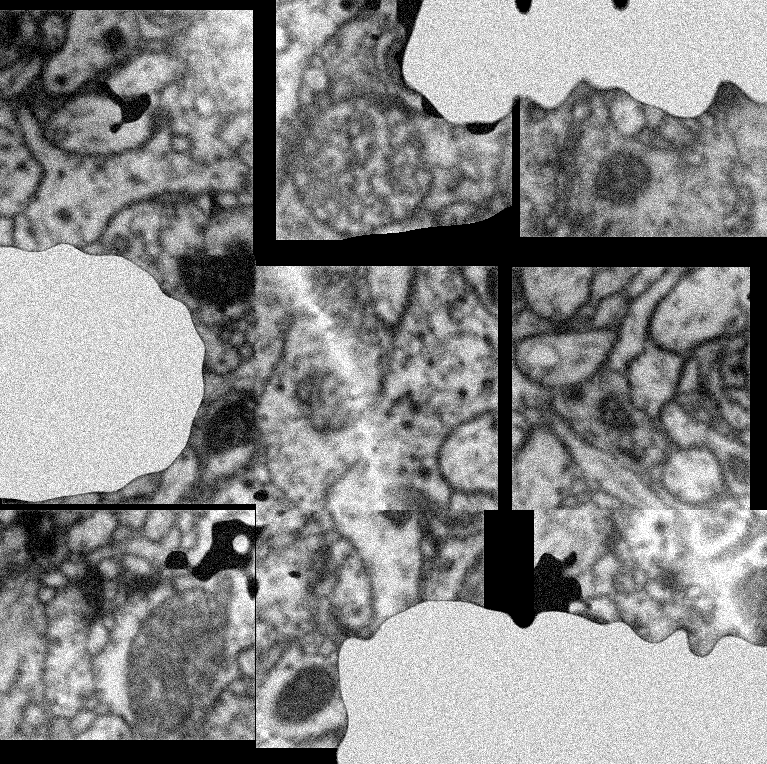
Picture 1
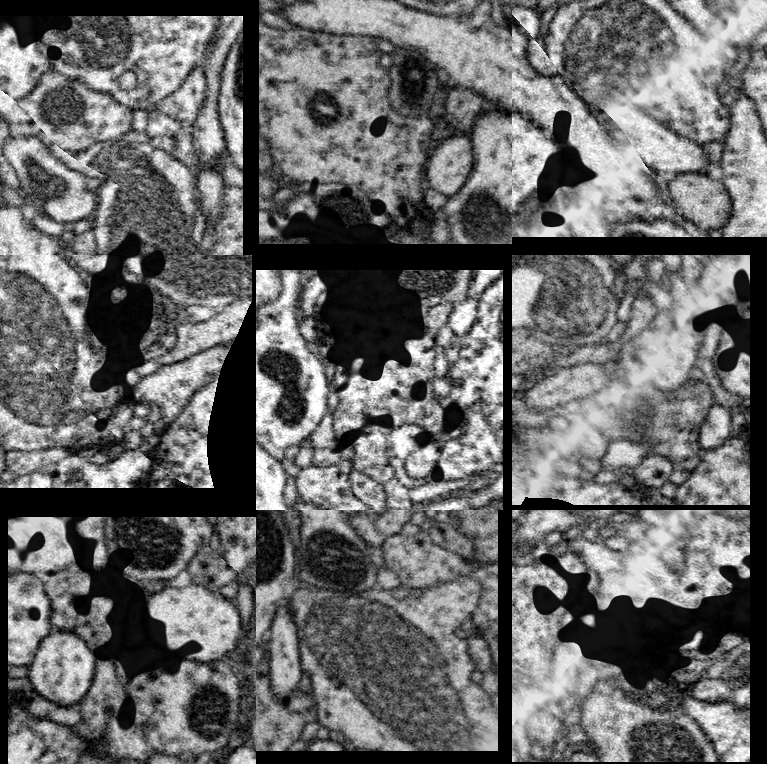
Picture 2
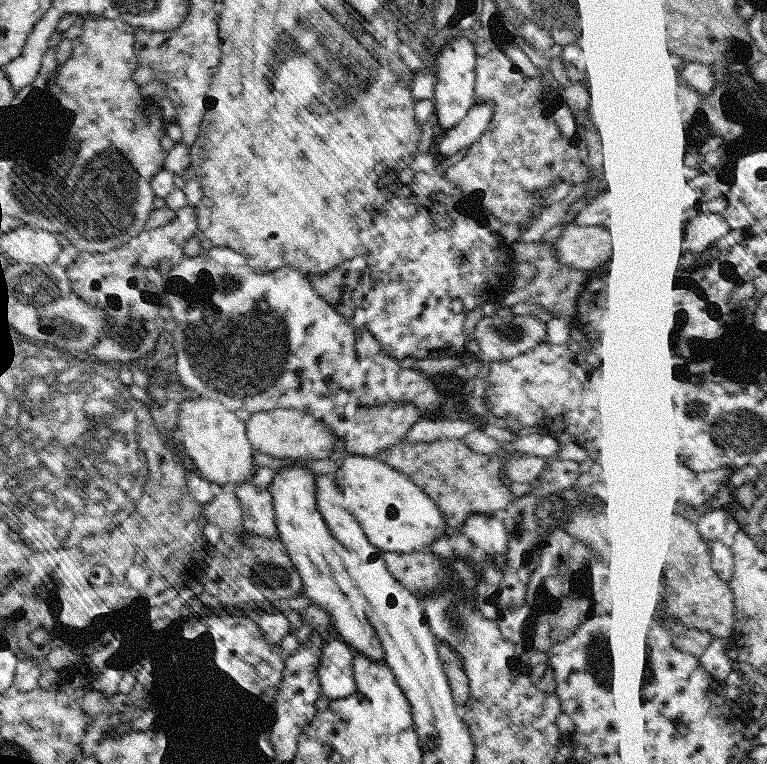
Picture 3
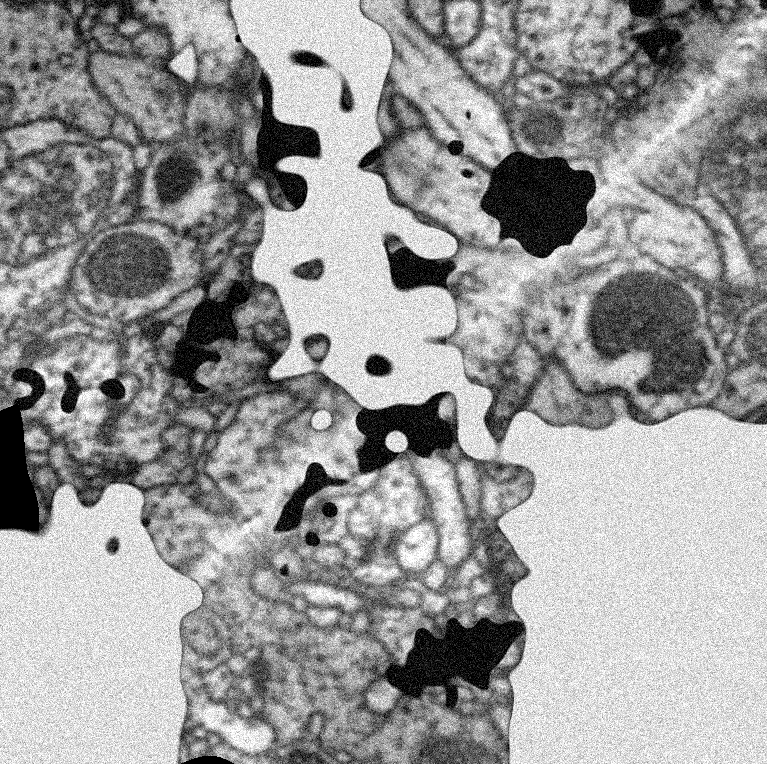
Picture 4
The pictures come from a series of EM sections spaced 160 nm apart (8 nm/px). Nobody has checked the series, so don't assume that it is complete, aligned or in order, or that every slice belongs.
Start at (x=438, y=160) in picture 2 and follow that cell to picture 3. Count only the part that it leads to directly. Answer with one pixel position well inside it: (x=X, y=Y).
(x=282, y=432)

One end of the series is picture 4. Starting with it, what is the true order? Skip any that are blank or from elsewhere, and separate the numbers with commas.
4, 3, 1, 2

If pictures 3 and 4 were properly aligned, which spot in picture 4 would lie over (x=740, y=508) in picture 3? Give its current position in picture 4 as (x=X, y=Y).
(x=120, y=188)

